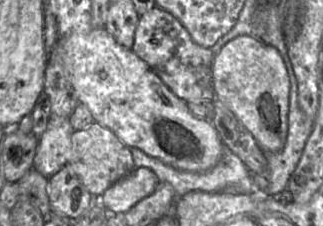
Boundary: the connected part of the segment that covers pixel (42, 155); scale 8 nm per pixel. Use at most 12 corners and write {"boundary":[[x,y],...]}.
{"boundary":[[50,117],[39,138],[33,170],[46,178],[70,157],[68,117]]}

